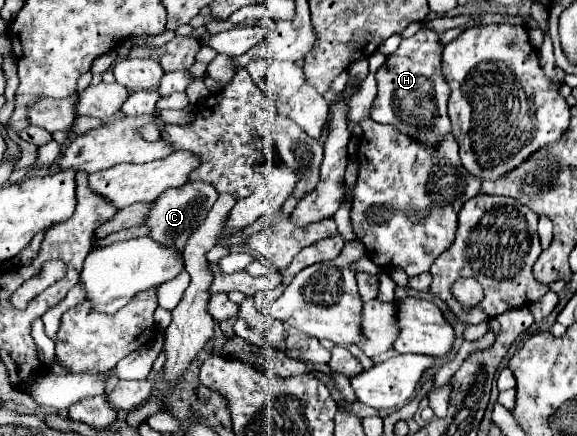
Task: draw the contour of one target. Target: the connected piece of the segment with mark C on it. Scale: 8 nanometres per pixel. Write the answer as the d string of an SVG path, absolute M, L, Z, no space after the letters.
M186 183L178 189L164 191L154 201L154 207L150 209L150 213L144 219L144 225L150 229L148 237L154 239L156 243L162 243L164 247L174 247L176 251L182 251L188 237L198 229L198 225L202 225L202 221L206 219L206 215L216 199L218 199L218 193L214 191L214 187L210 187L206 183Z

